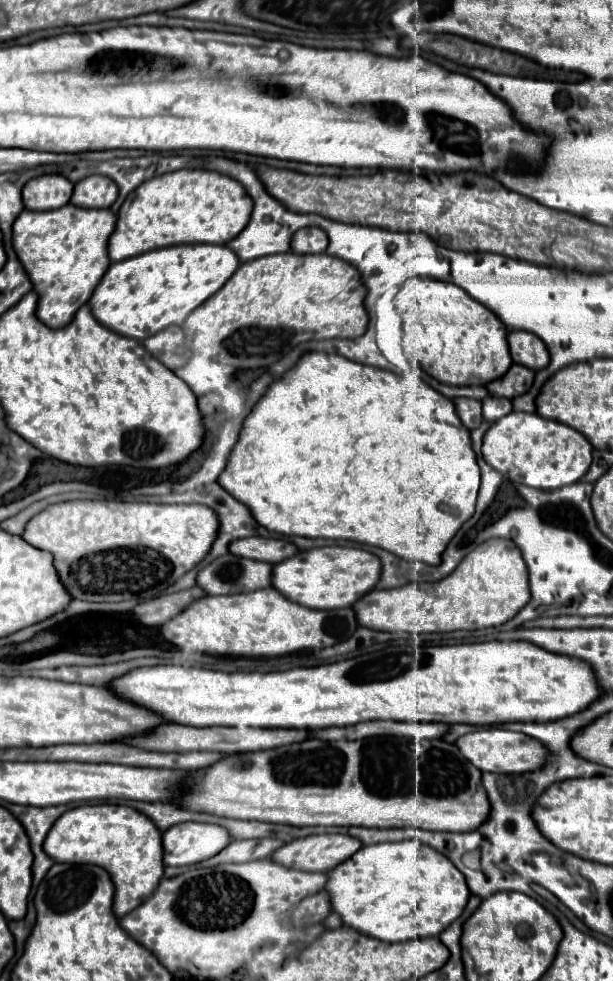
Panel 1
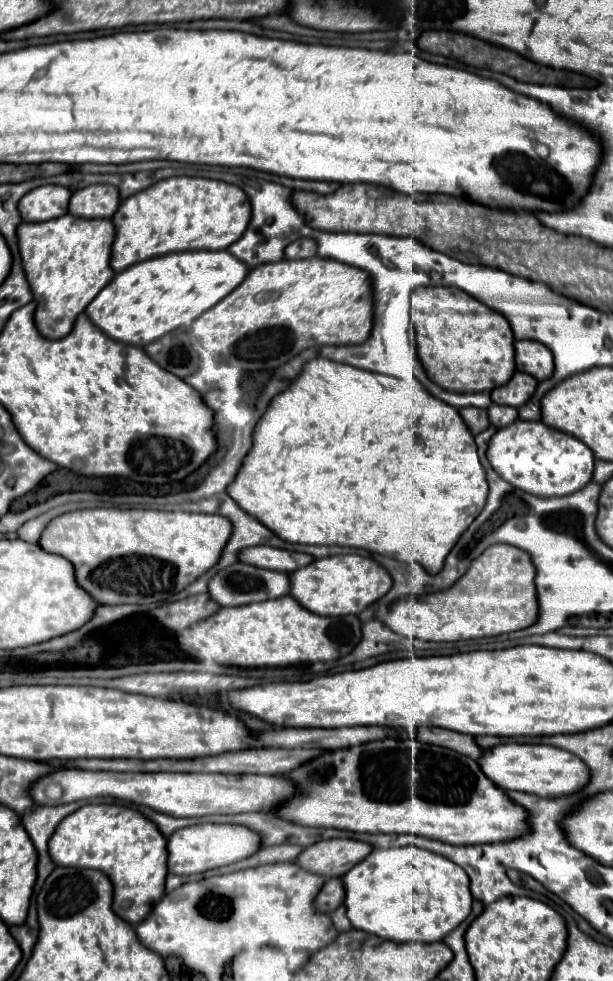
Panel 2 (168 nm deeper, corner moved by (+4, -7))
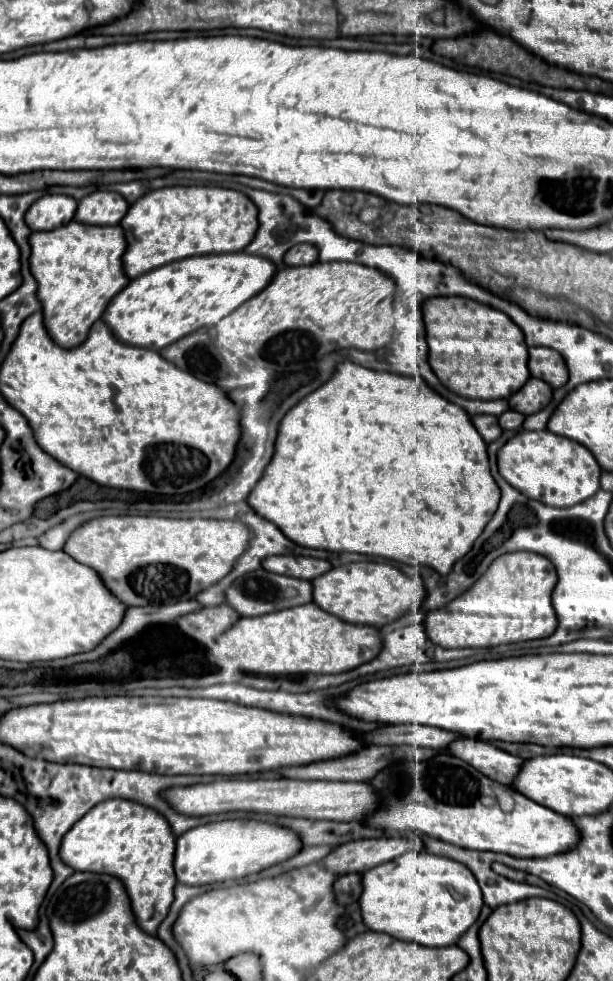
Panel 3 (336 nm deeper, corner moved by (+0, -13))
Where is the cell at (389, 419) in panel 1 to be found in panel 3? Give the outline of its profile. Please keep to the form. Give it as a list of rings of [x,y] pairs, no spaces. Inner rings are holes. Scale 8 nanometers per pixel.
[[[342,362],[336,368],[336,374],[322,384],[318,390],[300,400],[280,422],[276,452],[270,464],[264,470],[264,476],[256,484],[254,492],[248,496],[248,504],[264,518],[280,526],[284,534],[306,548],[320,548],[330,552],[358,552],[358,554],[374,554],[388,560],[414,564],[414,566],[430,566],[440,574],[448,574],[456,560],[466,556],[474,544],[474,540],[482,534],[484,526],[492,520],[500,502],[500,488],[490,474],[486,442],[474,428],[470,414],[458,406],[436,394],[422,378],[418,376],[400,376],[392,372],[376,372],[354,362]]]

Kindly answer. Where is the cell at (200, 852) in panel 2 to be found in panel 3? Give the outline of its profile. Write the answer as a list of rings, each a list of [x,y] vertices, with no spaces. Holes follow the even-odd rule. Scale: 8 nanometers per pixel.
[[[246,818],[220,820],[196,826],[178,836],[174,870],[178,882],[188,886],[204,886],[214,882],[240,880],[248,874],[256,874],[270,866],[282,864],[288,858],[296,856],[300,850],[302,850],[300,836],[294,830],[284,828],[280,824]]]

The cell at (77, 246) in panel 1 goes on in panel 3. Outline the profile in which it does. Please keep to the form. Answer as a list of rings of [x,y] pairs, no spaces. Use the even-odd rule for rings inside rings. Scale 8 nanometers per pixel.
[[[72,220],[52,232],[34,232],[30,246],[30,270],[38,280],[44,326],[58,346],[76,348],[88,338],[92,324],[100,320],[108,302],[130,282],[122,266],[126,252],[124,230],[120,226],[90,226]]]

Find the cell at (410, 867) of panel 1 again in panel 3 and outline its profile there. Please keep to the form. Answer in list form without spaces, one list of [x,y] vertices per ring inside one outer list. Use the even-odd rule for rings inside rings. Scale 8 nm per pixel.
[[[408,852],[396,860],[380,864],[362,874],[364,892],[360,896],[360,908],[364,924],[370,930],[386,932],[398,940],[418,942],[424,946],[452,946],[458,938],[476,922],[484,900],[482,890],[474,878],[474,874],[460,862],[448,860],[444,856],[428,854],[428,852]]]

